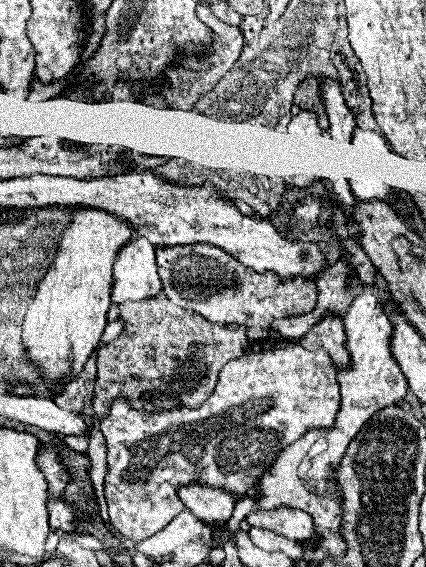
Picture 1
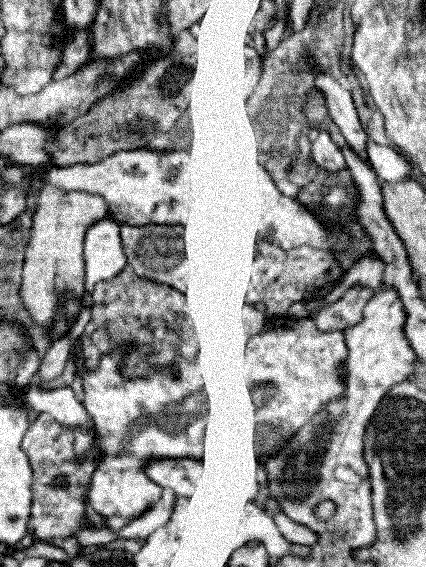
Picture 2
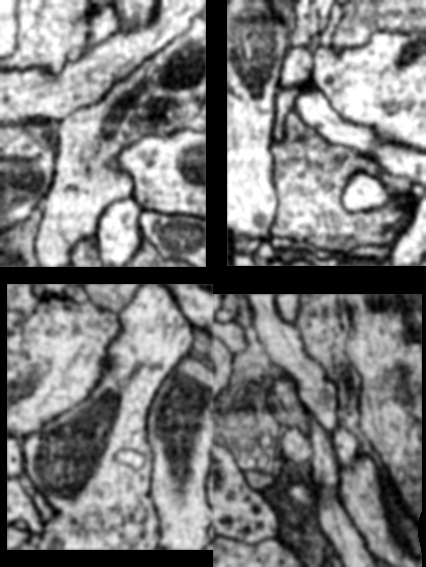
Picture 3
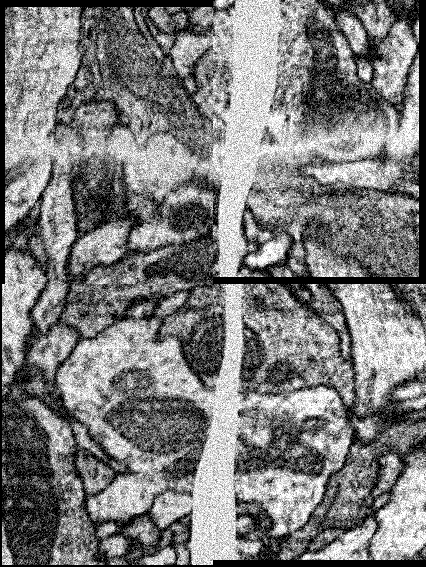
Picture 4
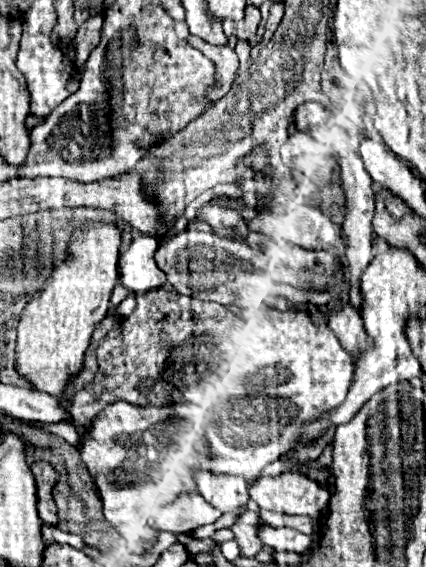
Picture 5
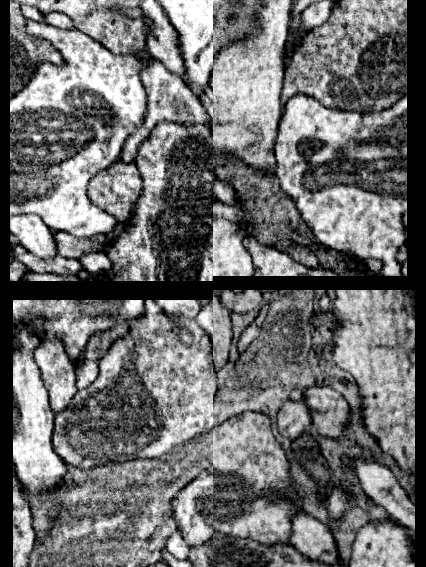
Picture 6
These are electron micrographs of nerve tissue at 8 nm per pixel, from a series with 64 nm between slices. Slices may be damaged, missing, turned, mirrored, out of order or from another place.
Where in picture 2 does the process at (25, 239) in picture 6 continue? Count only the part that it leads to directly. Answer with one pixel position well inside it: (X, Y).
(189, 478)

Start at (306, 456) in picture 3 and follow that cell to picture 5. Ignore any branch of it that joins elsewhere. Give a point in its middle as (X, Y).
(299, 154)

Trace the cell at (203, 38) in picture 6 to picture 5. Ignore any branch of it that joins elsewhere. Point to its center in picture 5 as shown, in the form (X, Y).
(395, 285)

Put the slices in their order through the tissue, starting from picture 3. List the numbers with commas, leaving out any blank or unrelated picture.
3, 2, 1, 5, 4, 6

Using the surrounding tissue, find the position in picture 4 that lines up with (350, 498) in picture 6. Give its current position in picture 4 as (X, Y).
(49, 214)

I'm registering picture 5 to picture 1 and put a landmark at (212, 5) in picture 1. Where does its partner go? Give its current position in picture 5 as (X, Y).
(203, 35)

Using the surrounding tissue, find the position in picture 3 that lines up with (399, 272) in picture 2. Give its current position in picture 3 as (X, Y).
(368, 563)

